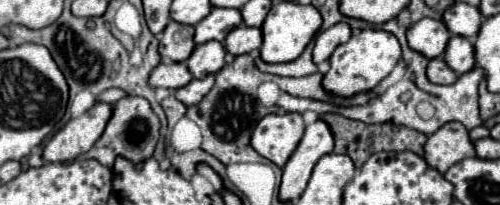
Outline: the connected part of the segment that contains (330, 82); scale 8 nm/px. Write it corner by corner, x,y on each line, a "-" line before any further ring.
363,29
359,33
353,33
347,43
339,45
333,51
331,69
323,77
323,87
341,97
351,97
355,93
371,91
381,79
385,79
393,71
399,59
401,59
401,45
395,35
383,29

